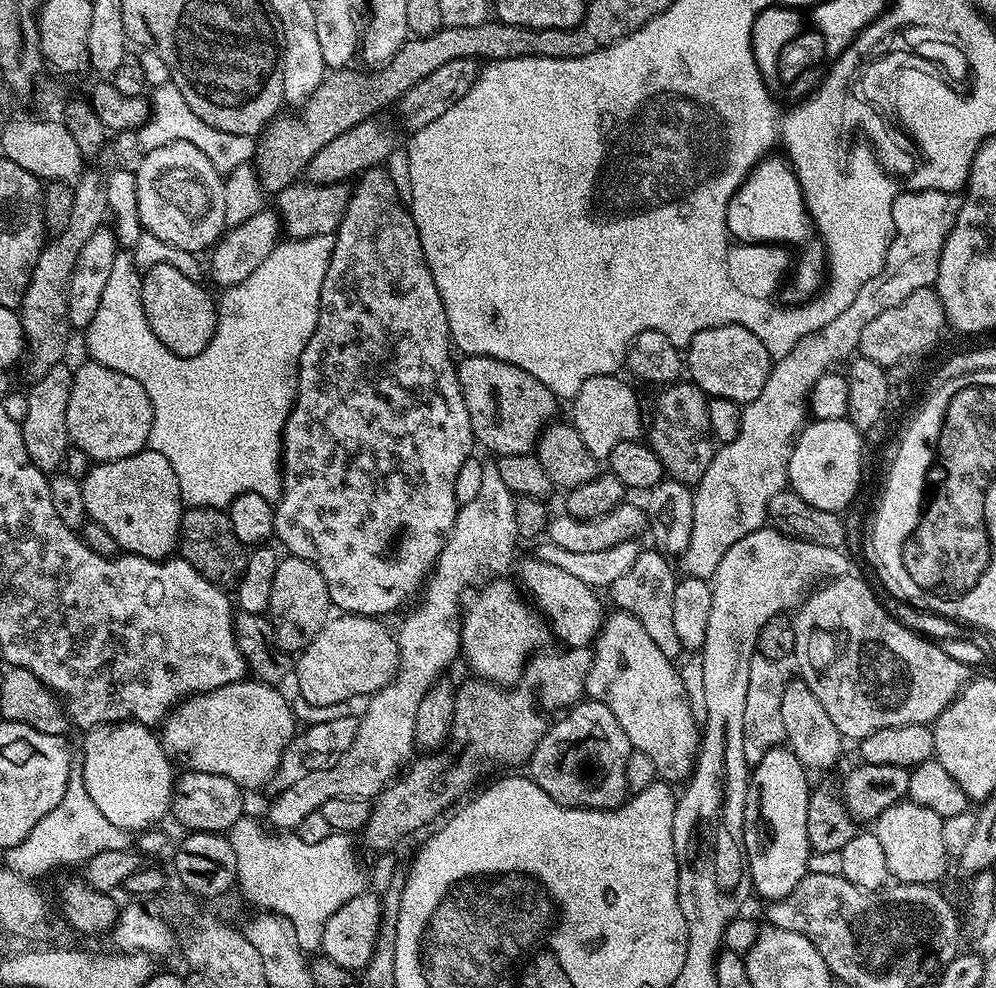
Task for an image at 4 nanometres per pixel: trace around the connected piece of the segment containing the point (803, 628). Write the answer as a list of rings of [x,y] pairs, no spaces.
[[[855,574],[847,576],[837,576],[825,583],[823,586],[817,587],[800,605],[794,616],[796,626],[796,651],[794,653],[794,661],[800,667],[798,672],[799,679],[804,680],[806,686],[814,692],[814,696],[818,698],[830,719],[834,722],[834,726],[840,732],[845,741],[859,742],[868,737],[874,730],[882,730],[886,726],[910,726],[911,724],[927,724],[931,725],[938,718],[938,714],[942,714],[942,710],[946,710],[946,706],[951,702],[958,693],[964,688],[970,679],[970,668],[962,662],[956,662],[953,658],[943,652],[939,643],[933,642],[931,639],[925,638],[917,632],[912,632],[906,626],[900,625],[895,618],[883,609],[883,606],[876,600],[875,594],[872,593],[871,586],[868,585],[867,579],[859,578]]]

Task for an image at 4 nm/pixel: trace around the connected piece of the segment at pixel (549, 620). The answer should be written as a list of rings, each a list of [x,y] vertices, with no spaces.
[[[535,558],[521,562],[520,576],[528,583],[533,596],[531,599],[538,605],[551,635],[555,639],[557,636],[562,642],[561,645],[586,648],[595,641],[606,615],[606,608],[600,605],[600,600],[596,597],[599,596],[597,589],[586,586],[586,582],[580,581],[559,566],[550,566],[550,562],[542,562]]]

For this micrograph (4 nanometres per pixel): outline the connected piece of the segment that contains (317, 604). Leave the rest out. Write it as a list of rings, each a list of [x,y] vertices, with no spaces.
[[[291,554],[280,561],[278,570],[274,570],[274,586],[270,589],[267,617],[272,622],[278,646],[283,652],[299,654],[304,651],[314,638],[318,638],[318,630],[330,618],[332,599],[326,586],[326,578],[316,569],[315,564]]]

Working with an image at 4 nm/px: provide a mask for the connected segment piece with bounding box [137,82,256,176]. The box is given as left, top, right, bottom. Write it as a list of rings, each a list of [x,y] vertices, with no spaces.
[[[171,82],[157,85],[153,89],[153,96],[150,96],[150,111],[146,123],[137,129],[140,146],[143,151],[157,149],[158,146],[168,145],[170,142],[188,141],[191,145],[197,146],[202,154],[209,158],[211,164],[221,175],[226,176],[236,166],[250,162],[255,157],[255,139],[248,135],[229,134],[217,130],[214,126],[203,122],[198,114],[187,105],[178,90],[176,84]]]

